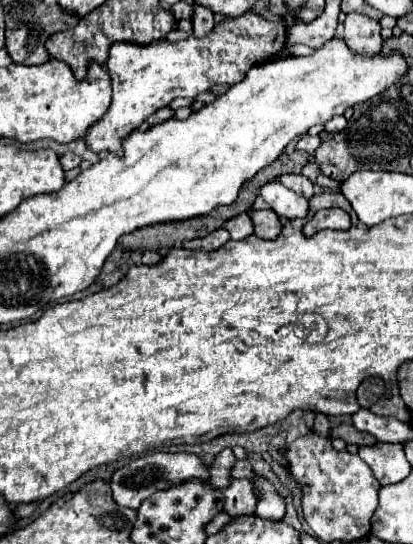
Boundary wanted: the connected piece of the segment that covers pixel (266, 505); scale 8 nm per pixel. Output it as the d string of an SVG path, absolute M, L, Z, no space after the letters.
M255 474L253 488L259 492L255 514L261 518L269 518L269 520L283 520L287 514L287 504L283 496L275 490L275 486L267 478Z

